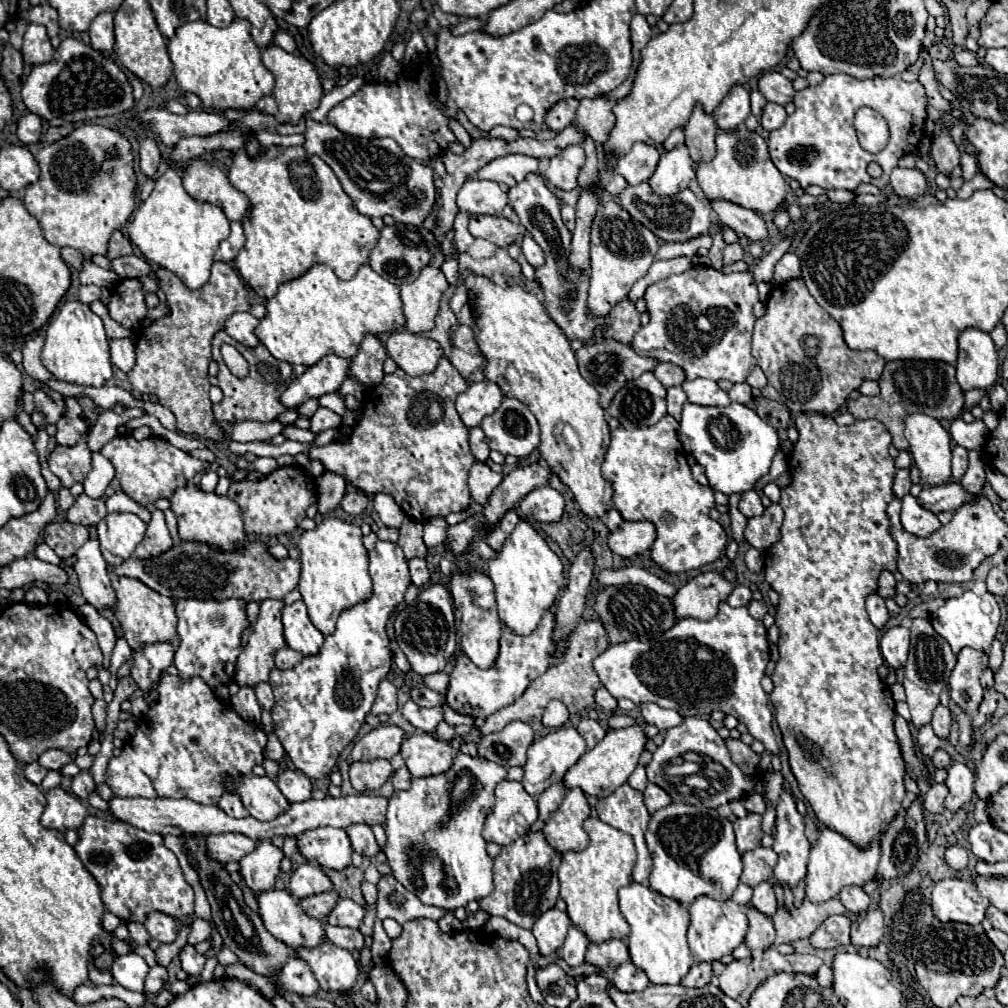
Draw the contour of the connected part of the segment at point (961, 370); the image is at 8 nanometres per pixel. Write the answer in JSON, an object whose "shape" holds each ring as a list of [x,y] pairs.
{"shape":[[[968,328],[958,336],[956,378],[960,388],[988,390],[998,380],[998,352],[990,334]]]}

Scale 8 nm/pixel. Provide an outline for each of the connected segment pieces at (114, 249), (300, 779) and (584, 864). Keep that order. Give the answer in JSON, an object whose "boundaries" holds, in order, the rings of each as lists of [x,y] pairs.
{"boundaries":[[[[116,230],[110,238],[110,244],[108,244],[108,258],[120,258],[120,256],[128,256],[132,254],[132,242],[120,232]]],[[[284,770],[278,776],[278,788],[288,798],[290,804],[304,802],[312,794],[312,782],[310,778],[300,770]]],[[[588,818],[584,830],[590,836],[590,844],[582,852],[566,852],[558,868],[560,898],[566,902],[566,912],[572,926],[588,936],[590,942],[600,944],[612,938],[624,940],[630,934],[628,922],[624,922],[618,908],[618,890],[632,880],[632,868],[636,864],[636,848],[630,834],[616,830],[598,818]]]]}

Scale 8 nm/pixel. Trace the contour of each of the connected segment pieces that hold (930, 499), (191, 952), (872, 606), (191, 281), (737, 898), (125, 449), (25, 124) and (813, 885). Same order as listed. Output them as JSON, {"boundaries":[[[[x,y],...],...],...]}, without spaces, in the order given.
{"boundaries":[[[[948,482],[944,486],[934,486],[934,488],[924,488],[918,494],[920,506],[926,510],[932,510],[934,514],[944,512],[944,510],[956,510],[964,502],[970,502],[976,498],[978,496],[966,494],[958,482]]],[[[186,944],[186,946],[182,948],[180,962],[182,962],[182,970],[186,970],[190,976],[200,976],[200,972],[204,970],[206,958],[204,958],[202,954],[198,954],[190,944]]],[[[876,592],[866,598],[866,610],[868,610],[868,616],[870,616],[870,620],[872,620],[872,624],[876,628],[882,628],[890,618],[890,614],[888,614],[888,610],[884,606],[884,598],[880,594],[876,594]]],[[[168,168],[156,180],[152,194],[132,214],[132,220],[130,220],[130,226],[128,226],[128,236],[142,250],[144,258],[162,266],[162,268],[166,268],[166,270],[170,270],[172,274],[176,274],[182,280],[182,284],[188,286],[190,290],[198,290],[208,282],[210,266],[214,262],[214,252],[218,250],[218,244],[228,238],[228,234],[230,234],[230,224],[228,224],[224,212],[218,206],[212,206],[212,204],[206,204],[206,202],[196,202],[192,196],[188,196],[188,192],[182,186],[180,176],[172,168]]],[[[738,884],[738,888],[732,894],[732,900],[740,906],[746,906],[750,902],[750,898],[752,898],[752,888],[746,884]]],[[[130,434],[116,436],[100,452],[114,464],[116,478],[120,480],[124,492],[142,506],[154,504],[158,498],[172,498],[174,490],[186,486],[198,472],[210,468],[210,462],[196,460],[190,454],[156,436],[150,436],[146,440],[136,440]]],[[[26,114],[18,120],[18,140],[24,146],[30,144],[38,144],[40,136],[42,136],[42,120],[36,114]]],[[[822,828],[818,844],[810,850],[808,872],[804,878],[806,898],[814,904],[820,904],[820,902],[826,902],[830,898],[836,898],[844,886],[864,886],[868,880],[872,880],[876,876],[878,860],[880,860],[880,838],[876,838],[870,844],[870,848],[860,850],[850,840],[836,834],[834,830]]]]}

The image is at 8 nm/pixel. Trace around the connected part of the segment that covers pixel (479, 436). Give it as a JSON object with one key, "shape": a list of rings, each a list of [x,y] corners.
{"shape":[[[478,426],[470,430],[470,448],[472,448],[472,454],[474,454],[476,460],[482,460],[482,462],[488,460],[490,448],[488,448],[488,442],[486,442],[484,432]]]}

